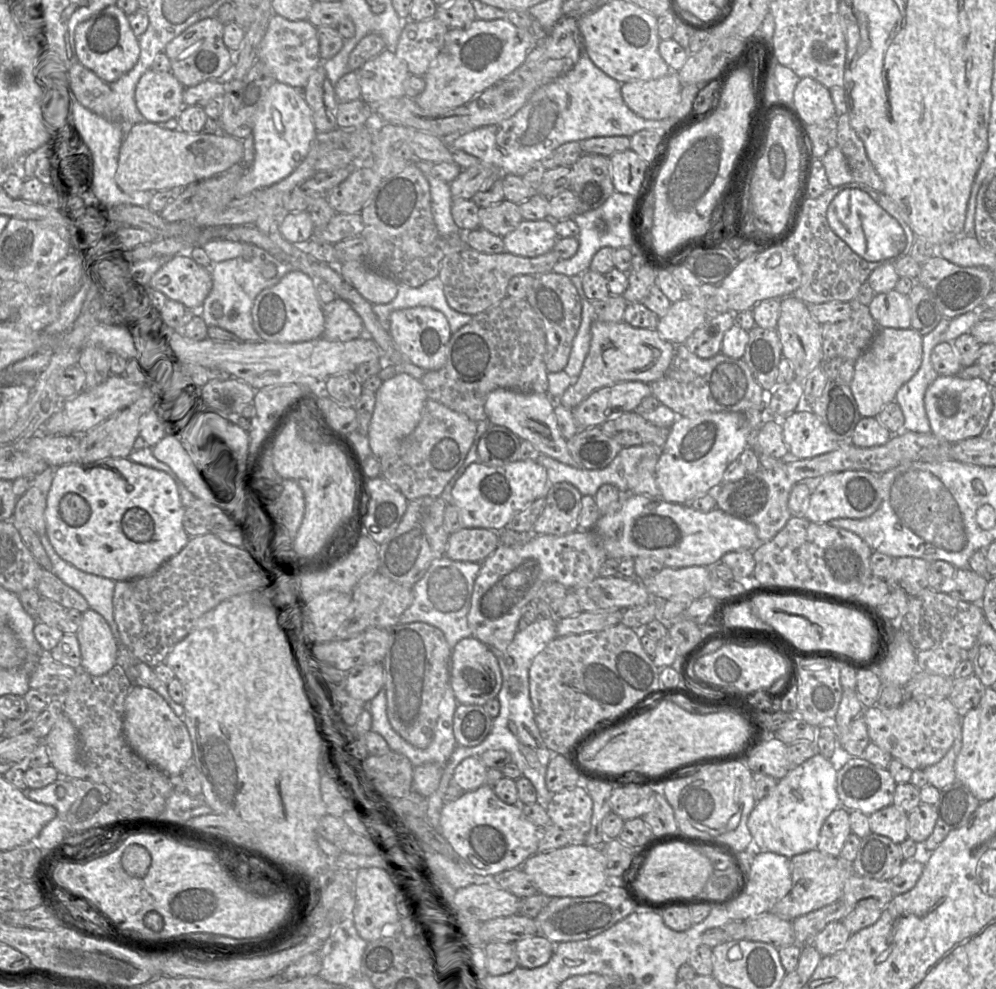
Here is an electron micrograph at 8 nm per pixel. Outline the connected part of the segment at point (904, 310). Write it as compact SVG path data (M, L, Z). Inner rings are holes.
M895 289L875 294L868 308L879 328L907 329L911 327L908 296Z

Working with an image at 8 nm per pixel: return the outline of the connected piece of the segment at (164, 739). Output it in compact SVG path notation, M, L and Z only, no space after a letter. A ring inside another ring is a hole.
M133 685L124 701L123 735L130 748L144 761L168 776L181 776L192 763L191 739L183 720L152 689Z

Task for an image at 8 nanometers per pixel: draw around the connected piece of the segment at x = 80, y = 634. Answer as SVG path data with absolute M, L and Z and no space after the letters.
M92 609L82 614L76 633L81 651L81 670L101 676L117 663L118 643L102 615Z

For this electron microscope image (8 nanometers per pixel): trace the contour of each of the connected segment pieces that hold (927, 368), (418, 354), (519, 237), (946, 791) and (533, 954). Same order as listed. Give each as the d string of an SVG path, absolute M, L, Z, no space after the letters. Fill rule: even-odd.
M943 317L934 330L922 337L923 358L920 368L896 393L894 401L901 407L906 431L931 432L924 406L924 395L939 374L933 368L930 356L933 348L941 342L941 335L948 328L949 323L950 319Z
M425 306L395 310L389 316L387 329L405 359L416 366L426 371L435 371L446 364L452 333L442 312Z
M549 218L537 221L523 219L516 229L503 237L505 252L530 258L551 251L557 239L555 221Z
M956 780L954 783L940 790L940 798L938 802L933 805L936 806L937 821L931 835L923 842L923 855L934 851L951 831L964 826L979 805L980 801L973 795L971 790L960 781Z
M541 935L515 942L519 966L533 969L545 965L551 959L555 944Z

